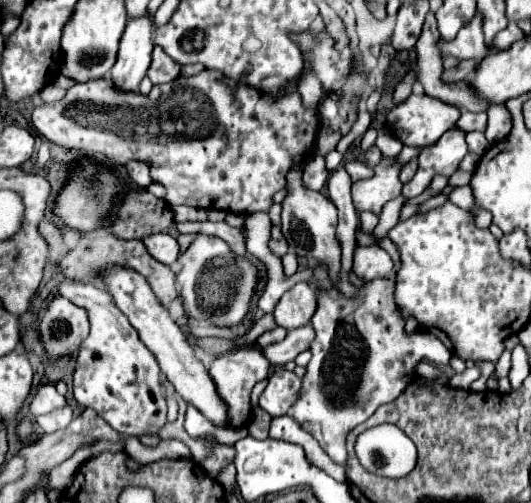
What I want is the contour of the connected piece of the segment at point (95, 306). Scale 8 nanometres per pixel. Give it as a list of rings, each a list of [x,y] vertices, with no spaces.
[[[58,283],[58,295],[88,311],[90,335],[78,349],[74,371],[74,399],[92,407],[120,435],[156,433],[166,423],[166,399],[160,385],[160,367],[128,317],[114,305],[112,297],[94,283]]]

